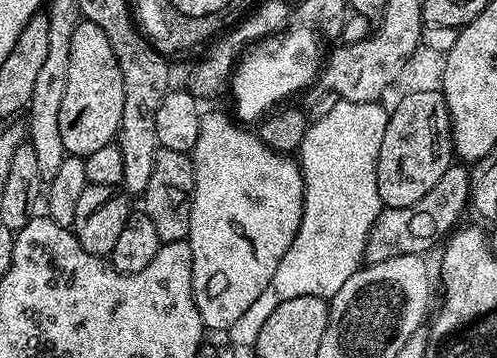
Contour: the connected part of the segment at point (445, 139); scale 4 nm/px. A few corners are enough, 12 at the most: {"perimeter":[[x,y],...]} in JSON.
{"perimeter":[[440,91],[402,95],[377,160],[384,207],[417,204],[453,165]]}

